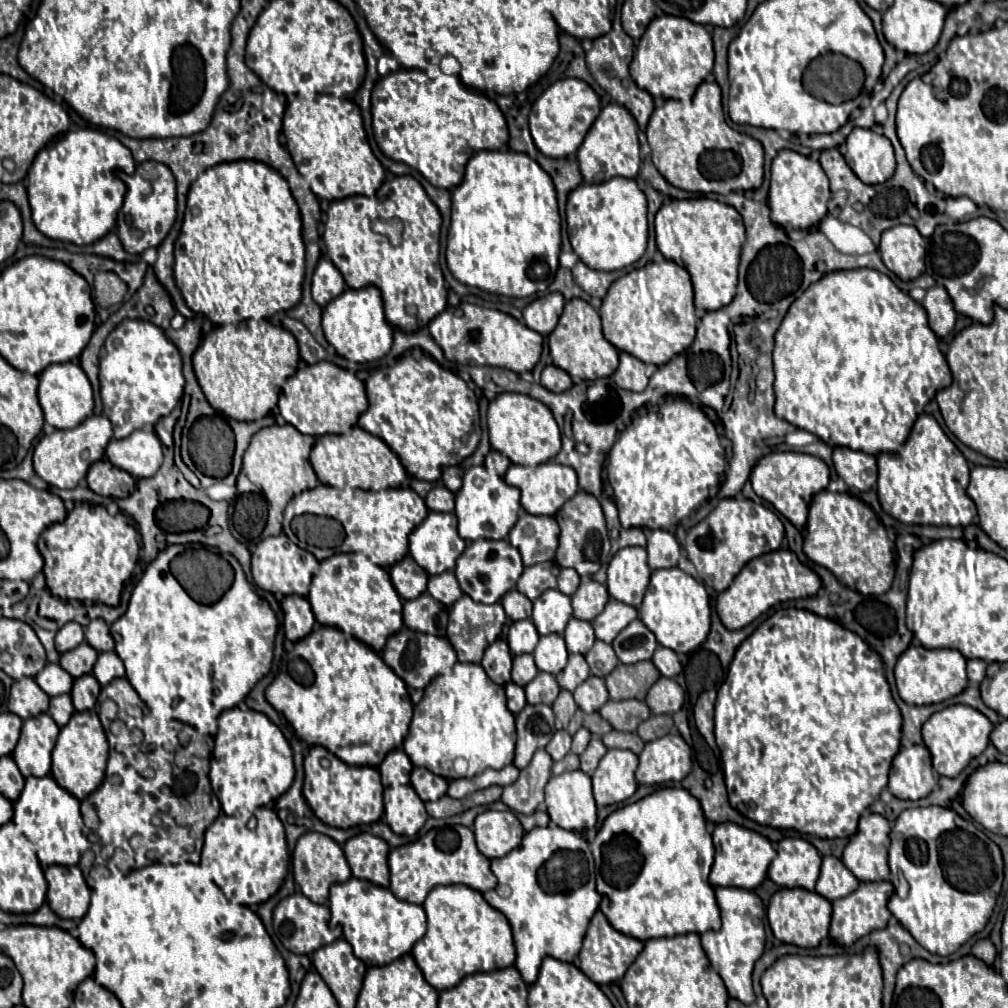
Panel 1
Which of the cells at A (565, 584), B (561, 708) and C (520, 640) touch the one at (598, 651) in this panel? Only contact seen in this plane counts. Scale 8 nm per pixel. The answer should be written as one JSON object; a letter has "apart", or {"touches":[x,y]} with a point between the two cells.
{"A":"apart","B":"apart","C":"apart"}

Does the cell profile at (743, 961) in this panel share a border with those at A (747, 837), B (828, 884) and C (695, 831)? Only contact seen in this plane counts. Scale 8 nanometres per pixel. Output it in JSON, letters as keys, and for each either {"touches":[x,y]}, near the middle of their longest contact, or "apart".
{"A":{"touches":[734,886]},"B":"apart","C":{"touches":[719,914]}}

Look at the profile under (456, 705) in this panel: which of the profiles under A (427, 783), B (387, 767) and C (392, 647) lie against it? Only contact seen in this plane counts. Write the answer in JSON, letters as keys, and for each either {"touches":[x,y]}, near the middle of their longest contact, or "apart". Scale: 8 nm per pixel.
{"A":{"touches":[432,772]},"B":{"touches":[407,756]},"C":{"touches":[441,675]}}

